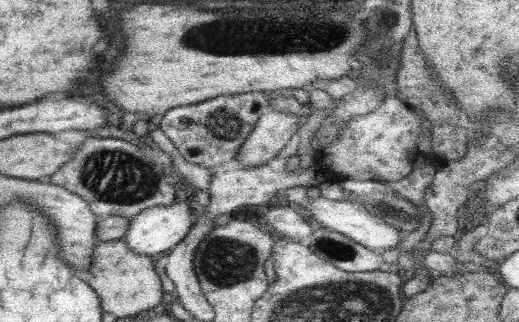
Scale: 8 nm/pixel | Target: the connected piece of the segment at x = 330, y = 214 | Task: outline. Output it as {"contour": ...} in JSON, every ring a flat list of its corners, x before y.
{"contour":[[320,195,317,198,309,199,297,209,307,219,313,219,320,223,321,227,345,235,351,241,355,241,355,243,359,243,359,245,372,251,384,252,387,249,398,248,399,229,389,225,381,218,371,215,361,204,350,200,349,197,335,201]]}

